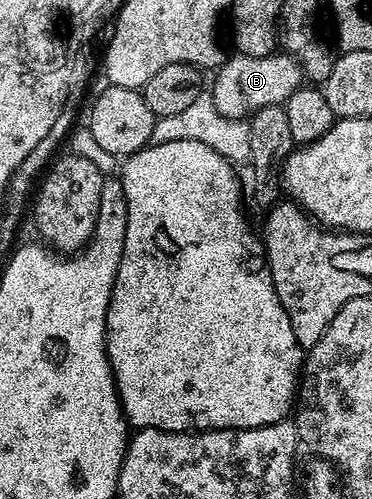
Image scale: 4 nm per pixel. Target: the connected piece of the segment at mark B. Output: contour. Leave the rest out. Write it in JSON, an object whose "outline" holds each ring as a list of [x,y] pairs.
{"outline":[[[277,51],[265,57],[236,53],[215,70],[210,94],[214,107],[230,120],[251,118],[262,107],[284,105],[289,95],[305,80],[304,70],[289,53]]]}

